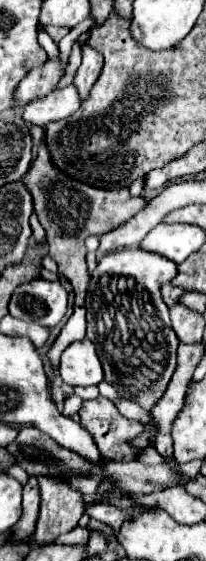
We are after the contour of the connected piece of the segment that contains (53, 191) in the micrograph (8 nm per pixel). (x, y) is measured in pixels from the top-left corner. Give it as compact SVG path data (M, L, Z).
M45 134L41 138L37 156L31 162L31 170L23 176L23 184L29 188L33 196L33 210L41 222L41 226L47 232L47 250L49 256L59 264L59 274L65 276L75 292L75 306L73 314L63 326L59 338L49 350L49 358L53 366L59 366L61 352L75 340L81 340L85 336L85 294L89 284L89 272L85 266L85 238L93 234L105 234L111 228L117 228L125 224L129 218L133 218L147 202L143 198L133 198L127 188L121 190L101 190L87 186L61 170L55 170L55 164L51 162Z

